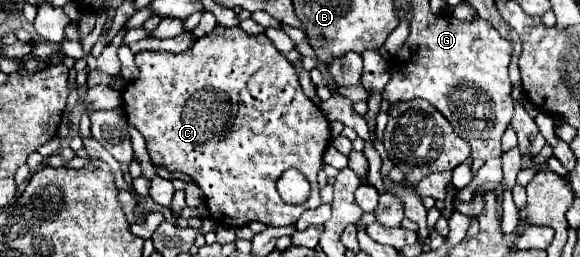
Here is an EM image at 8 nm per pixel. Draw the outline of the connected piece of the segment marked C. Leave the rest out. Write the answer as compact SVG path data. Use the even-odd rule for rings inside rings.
M216 27L212 33L196 39L192 43L192 47L184 53L168 53L168 51L142 51L136 55L136 65L140 69L140 75L136 81L132 81L132 85L126 87L126 91L122 93L122 101L124 101L124 111L126 111L126 117L128 117L128 123L132 127L136 127L142 137L146 139L146 149L150 153L150 159L156 167L164 167L168 169L170 173L186 173L190 175L196 185L204 191L204 197L206 197L206 207L208 207L208 213L210 217L218 223L218 225L224 225L224 227L242 227L250 221L262 221L270 227L284 227L284 225L294 225L298 221L298 217L308 211L308 209L314 209L318 207L322 201L320 201L320 189L318 189L318 183L316 183L316 175L320 171L320 165L322 165L322 153L324 149L328 147L330 143L330 123L328 119L324 117L324 113L318 109L318 105L314 105L302 91L300 87L300 81L298 81L298 73L294 69L294 65L272 45L272 41L266 37L266 35L246 35L240 27ZM286 169L298 169L308 181L310 181L310 199L300 203L300 205L290 205L290 203L284 203L278 189L276 189L276 181L280 179L280 175L286 171Z

